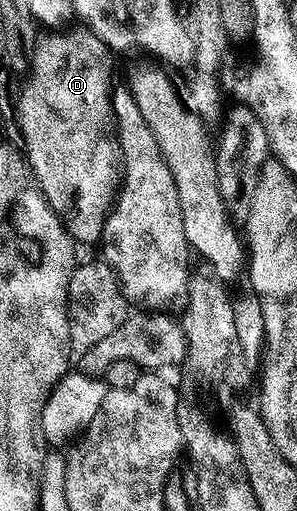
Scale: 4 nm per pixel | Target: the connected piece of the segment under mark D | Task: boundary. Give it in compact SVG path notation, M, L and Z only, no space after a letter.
M90 30L71 32L65 36L47 36L29 56L27 81L17 96L19 132L27 151L27 164L35 175L34 183L76 245L91 244L103 235L103 223L113 207L121 183L121 156L113 135L112 53Z

